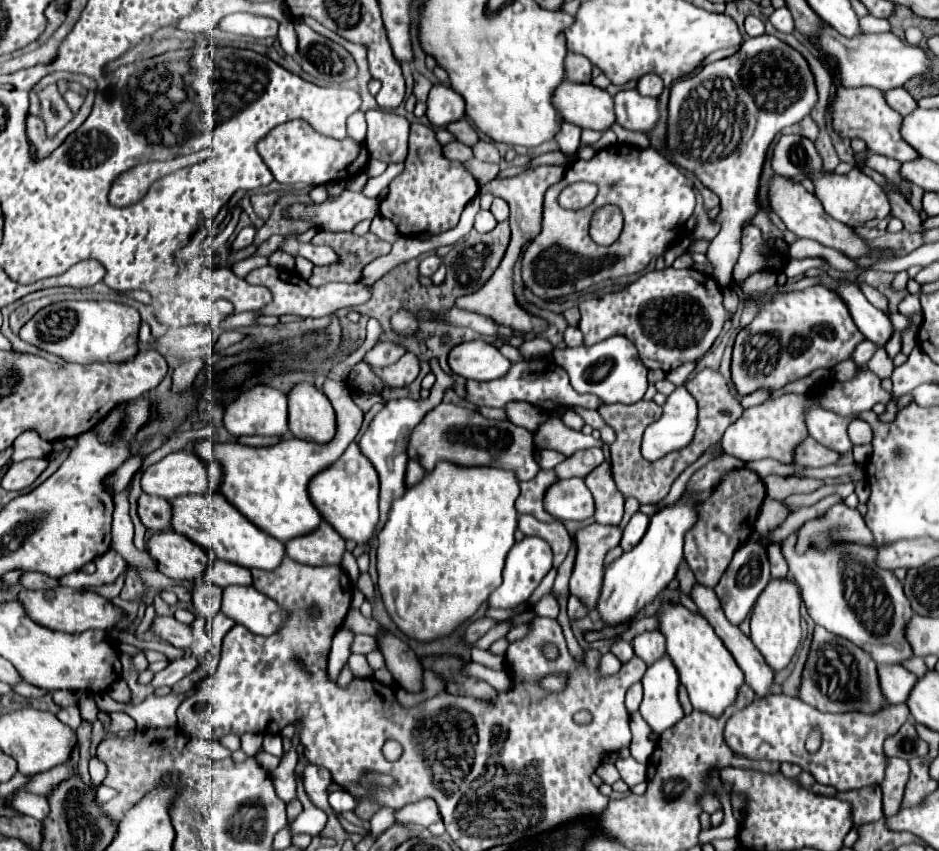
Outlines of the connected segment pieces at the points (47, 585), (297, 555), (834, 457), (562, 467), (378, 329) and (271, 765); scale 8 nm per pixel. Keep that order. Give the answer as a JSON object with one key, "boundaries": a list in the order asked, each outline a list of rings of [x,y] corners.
{"boundaries":[[[[26,571],[20,581],[30,591],[46,591],[46,589],[56,589],[58,587],[58,579],[46,577],[44,573],[32,573],[32,571]]],[[[322,521],[314,533],[296,537],[286,543],[286,555],[304,565],[342,565],[346,541],[332,529],[330,523]]],[[[808,437],[796,447],[794,459],[796,459],[796,465],[800,467],[826,467],[826,465],[838,463],[840,455],[824,445],[818,445],[818,441]]],[[[584,449],[562,461],[560,465],[554,467],[554,473],[558,479],[568,479],[568,477],[586,477],[592,469],[604,463],[604,453],[602,449]]],[[[370,319],[368,321],[368,335],[366,335],[366,341],[364,341],[364,347],[372,347],[374,343],[378,343],[378,339],[380,339],[380,335],[382,335],[384,331],[382,331],[382,325],[380,325],[380,321],[378,319]]],[[[266,751],[256,753],[256,761],[258,761],[264,769],[268,769],[268,771],[274,771],[274,769],[278,767],[278,763],[280,763],[280,759],[278,759],[278,757],[274,757],[274,755],[266,753]]]]}

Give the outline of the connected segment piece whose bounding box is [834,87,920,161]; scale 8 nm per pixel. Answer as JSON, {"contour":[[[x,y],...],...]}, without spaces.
{"contour":[[[858,87],[858,89],[838,89],[836,91],[836,101],[834,101],[834,129],[848,139],[860,137],[866,141],[868,151],[870,153],[878,153],[878,155],[886,155],[898,161],[914,161],[918,159],[918,151],[914,147],[910,147],[902,133],[902,115],[894,113],[894,109],[890,109],[890,105],[886,105],[886,99],[882,97],[882,93],[878,89],[870,89],[870,87]]]}

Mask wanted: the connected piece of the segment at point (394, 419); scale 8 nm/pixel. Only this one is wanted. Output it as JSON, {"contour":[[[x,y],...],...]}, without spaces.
{"contour":[[[432,359],[429,362],[431,370],[436,376],[436,381],[430,390],[430,395],[426,399],[390,399],[386,401],[386,405],[382,407],[382,411],[372,419],[370,427],[366,429],[366,433],[360,439],[360,451],[366,459],[370,459],[370,463],[374,465],[374,469],[380,475],[380,525],[378,531],[384,527],[384,521],[388,519],[388,511],[392,507],[392,501],[402,497],[402,493],[406,491],[406,463],[408,463],[408,439],[412,429],[422,421],[422,417],[441,403],[445,391],[451,388],[454,384],[453,378],[444,373],[439,366],[437,359]]]}

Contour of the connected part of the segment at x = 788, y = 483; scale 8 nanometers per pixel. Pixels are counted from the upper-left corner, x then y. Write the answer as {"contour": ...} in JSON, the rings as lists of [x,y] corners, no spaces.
{"contour":[[[768,475],[764,479],[764,485],[768,489],[768,495],[772,499],[782,501],[788,495],[794,493],[812,493],[824,485],[820,479],[794,479],[794,477],[780,477],[780,475]]]}

